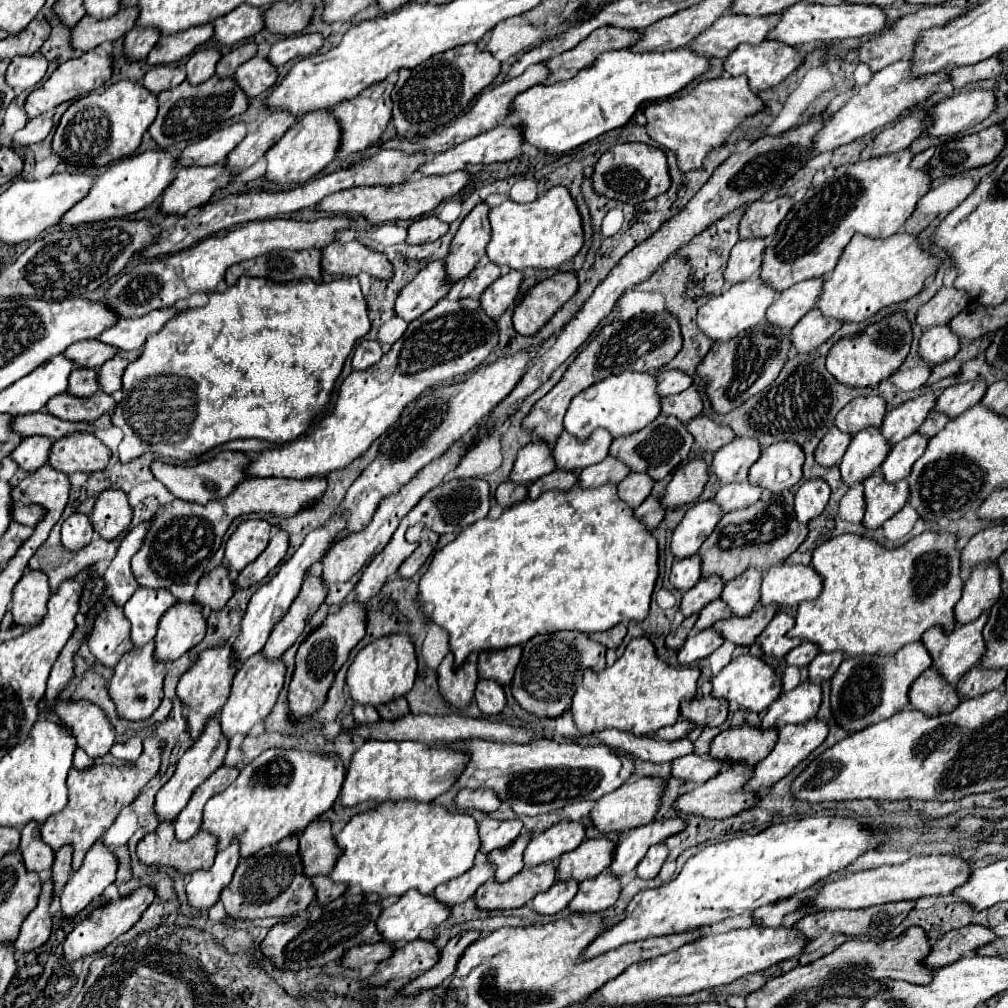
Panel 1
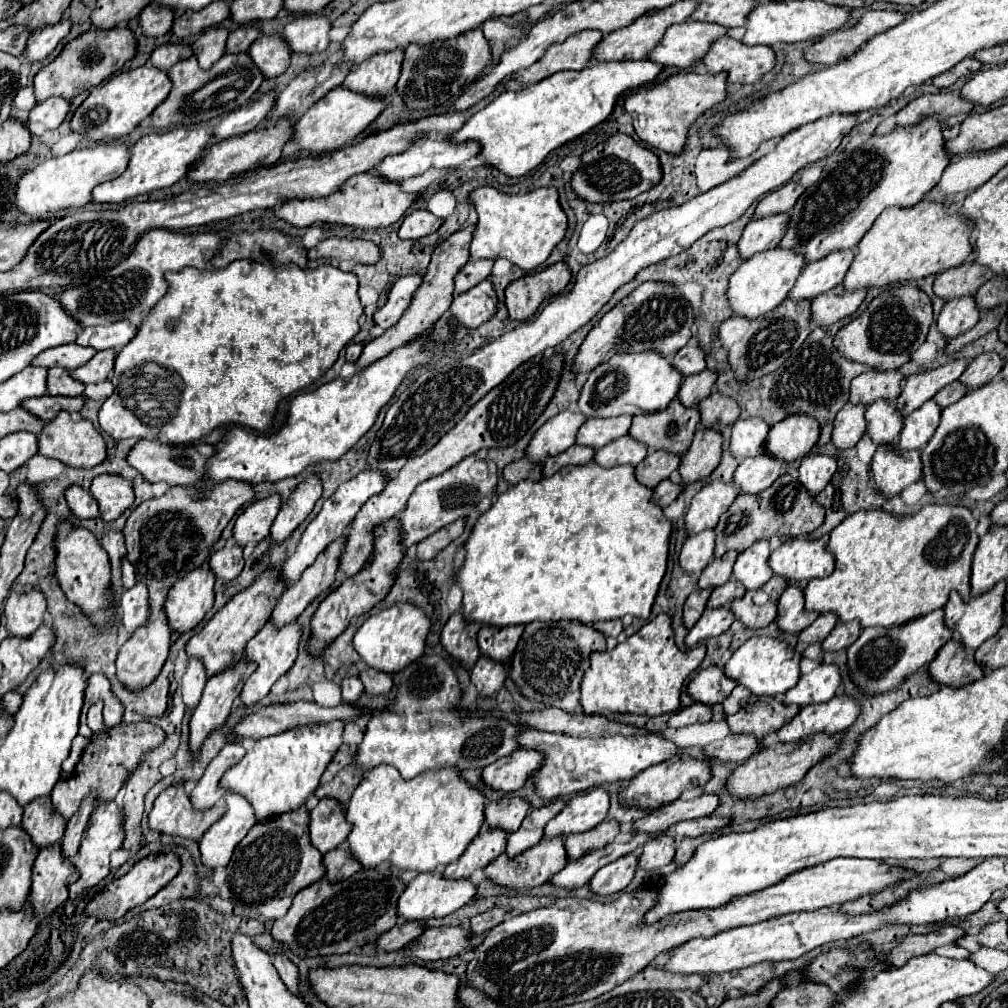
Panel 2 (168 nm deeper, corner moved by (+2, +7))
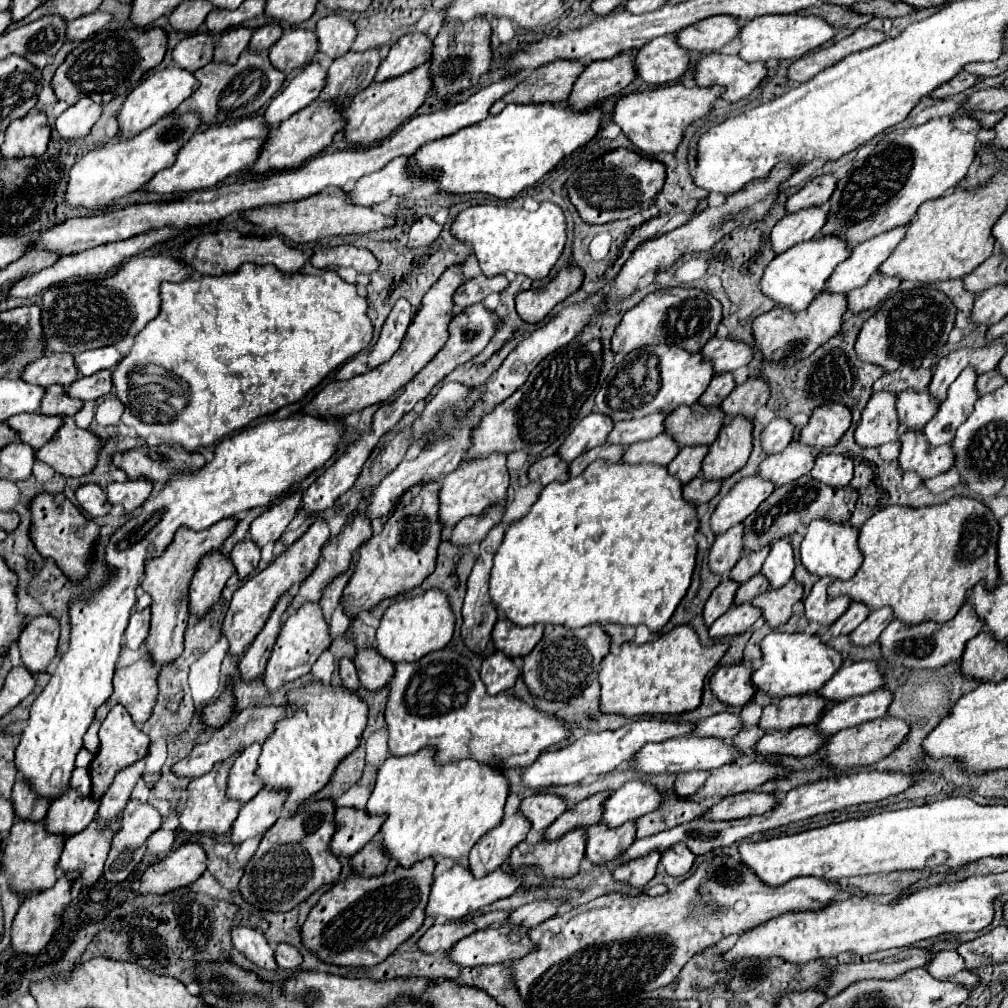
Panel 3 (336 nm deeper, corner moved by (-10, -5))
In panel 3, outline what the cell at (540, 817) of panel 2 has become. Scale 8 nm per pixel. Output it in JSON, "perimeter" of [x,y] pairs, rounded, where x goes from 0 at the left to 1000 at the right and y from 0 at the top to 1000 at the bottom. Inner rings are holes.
{"perimeter":[[[599,784],[599,786],[593,786],[593,788],[579,792],[571,800],[565,800],[550,817],[544,819],[542,829],[552,831],[567,821],[583,821],[583,819],[595,815],[597,806],[599,806],[599,796],[603,790],[605,790],[605,784]]]}

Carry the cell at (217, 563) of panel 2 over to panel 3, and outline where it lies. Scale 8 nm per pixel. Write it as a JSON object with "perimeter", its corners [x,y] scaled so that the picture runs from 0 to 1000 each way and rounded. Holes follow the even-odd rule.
{"perimeter":[[[240,536],[232,542],[232,546],[228,548],[228,554],[234,562],[236,571],[242,575],[244,571],[248,571],[258,558],[258,544],[250,538],[250,536]]]}

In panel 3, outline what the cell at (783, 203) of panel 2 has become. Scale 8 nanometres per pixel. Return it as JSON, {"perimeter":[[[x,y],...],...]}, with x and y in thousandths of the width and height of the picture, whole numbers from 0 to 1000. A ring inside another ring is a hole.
{"perimeter":[[[815,173],[815,175],[810,175],[808,179],[800,181],[790,192],[786,192],[782,196],[782,210],[792,210],[796,206],[813,204],[813,202],[821,200],[825,190],[829,188],[829,181],[831,181],[829,173]]]}

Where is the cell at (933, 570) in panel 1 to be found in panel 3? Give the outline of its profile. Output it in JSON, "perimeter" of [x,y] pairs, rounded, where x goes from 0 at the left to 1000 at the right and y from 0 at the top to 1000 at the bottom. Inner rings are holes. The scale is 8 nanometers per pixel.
{"perimeter":[[[946,492],[935,500],[927,502],[879,502],[871,506],[867,512],[859,516],[859,520],[853,524],[853,544],[857,548],[857,558],[851,563],[851,567],[841,575],[827,575],[821,581],[821,589],[825,593],[841,589],[845,595],[857,597],[863,605],[885,601],[887,611],[895,617],[913,619],[919,615],[927,617],[938,617],[958,595],[960,585],[970,579],[972,575],[978,577],[978,583],[988,583],[992,577],[990,569],[990,530],[992,522],[982,504],[970,496],[958,494],[958,492]]]}

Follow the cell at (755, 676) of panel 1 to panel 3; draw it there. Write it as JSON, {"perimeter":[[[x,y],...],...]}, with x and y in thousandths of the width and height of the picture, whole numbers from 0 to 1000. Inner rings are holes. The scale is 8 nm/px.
{"perimeter":[[[766,627],[756,635],[756,649],[758,649],[758,659],[756,663],[748,665],[746,677],[750,679],[750,683],[772,692],[812,687],[837,659],[835,647],[819,641],[812,629],[802,629],[802,627],[788,627],[788,629]]]}

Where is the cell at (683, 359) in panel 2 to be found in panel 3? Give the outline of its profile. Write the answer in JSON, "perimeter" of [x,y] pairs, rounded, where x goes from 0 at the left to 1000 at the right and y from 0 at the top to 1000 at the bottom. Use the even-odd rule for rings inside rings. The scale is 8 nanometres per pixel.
{"perimeter":[[[706,333],[706,337],[702,337],[702,341],[696,345],[696,351],[706,357],[710,371],[726,369],[734,363],[740,363],[748,355],[746,345],[742,341],[726,337],[724,333],[720,335]]]}

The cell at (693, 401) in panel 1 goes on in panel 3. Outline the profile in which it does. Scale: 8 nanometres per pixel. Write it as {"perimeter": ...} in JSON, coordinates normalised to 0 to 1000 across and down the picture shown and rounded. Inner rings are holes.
{"perimeter":[[[724,369],[708,373],[702,387],[694,395],[694,401],[696,403],[712,403],[712,401],[716,401],[716,397],[728,387],[728,383],[730,383],[730,379],[728,379],[728,373]]]}

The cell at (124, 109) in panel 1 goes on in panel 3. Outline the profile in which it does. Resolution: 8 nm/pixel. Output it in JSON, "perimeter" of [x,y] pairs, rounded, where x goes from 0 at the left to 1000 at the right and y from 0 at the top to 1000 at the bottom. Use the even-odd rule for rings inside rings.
{"perimeter":[[[177,65],[163,67],[163,69],[157,69],[157,71],[149,73],[139,85],[135,85],[127,93],[127,97],[125,97],[125,101],[119,109],[119,115],[117,115],[119,135],[131,137],[137,131],[141,131],[143,127],[149,127],[163,113],[171,113],[194,89],[194,85],[196,85],[196,79],[192,77],[192,73],[183,69],[183,67],[177,67]]]}

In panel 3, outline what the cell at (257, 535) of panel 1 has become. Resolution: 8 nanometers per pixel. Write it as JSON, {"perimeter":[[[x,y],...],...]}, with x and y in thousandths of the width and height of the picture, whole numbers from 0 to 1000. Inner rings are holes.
{"perimeter":[[[290,488],[288,492],[280,494],[278,498],[270,500],[264,508],[260,508],[248,522],[248,532],[256,542],[266,538],[274,538],[288,516],[294,512],[294,506],[300,498],[300,488]]]}

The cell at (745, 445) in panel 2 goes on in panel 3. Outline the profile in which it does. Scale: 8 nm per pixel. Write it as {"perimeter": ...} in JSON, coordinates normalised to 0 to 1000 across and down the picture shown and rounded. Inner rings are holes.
{"perimeter":[[[768,415],[756,429],[756,444],[760,450],[776,448],[788,435],[788,421],[780,415]]]}

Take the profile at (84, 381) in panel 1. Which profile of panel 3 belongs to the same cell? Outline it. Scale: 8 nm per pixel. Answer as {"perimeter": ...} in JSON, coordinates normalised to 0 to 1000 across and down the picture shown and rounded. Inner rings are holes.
{"perimeter":[[[48,383],[40,399],[40,411],[44,413],[73,413],[81,405],[79,397],[71,397],[62,383]]]}

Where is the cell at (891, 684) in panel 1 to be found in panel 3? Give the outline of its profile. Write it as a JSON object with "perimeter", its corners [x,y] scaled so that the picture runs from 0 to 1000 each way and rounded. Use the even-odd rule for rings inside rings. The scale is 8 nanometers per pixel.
{"perimeter":[[[962,595],[950,605],[950,609],[940,617],[915,617],[915,619],[895,619],[893,615],[885,615],[881,623],[873,629],[875,651],[883,661],[899,661],[899,663],[933,663],[937,659],[948,657],[954,653],[958,637],[966,633],[976,623],[976,615],[968,609]]]}

